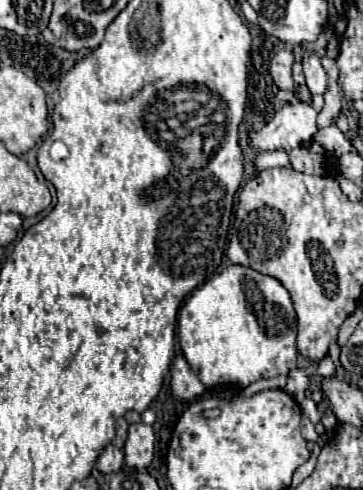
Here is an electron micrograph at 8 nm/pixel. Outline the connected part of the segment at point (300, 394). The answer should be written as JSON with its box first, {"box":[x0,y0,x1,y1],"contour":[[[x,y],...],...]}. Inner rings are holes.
{"box":[284,369,312,401],"contour":[[[292,369],[288,373],[288,381],[286,381],[286,387],[284,391],[294,399],[294,401],[302,401],[306,397],[306,391],[310,387],[310,377],[312,377],[312,369]]]}

